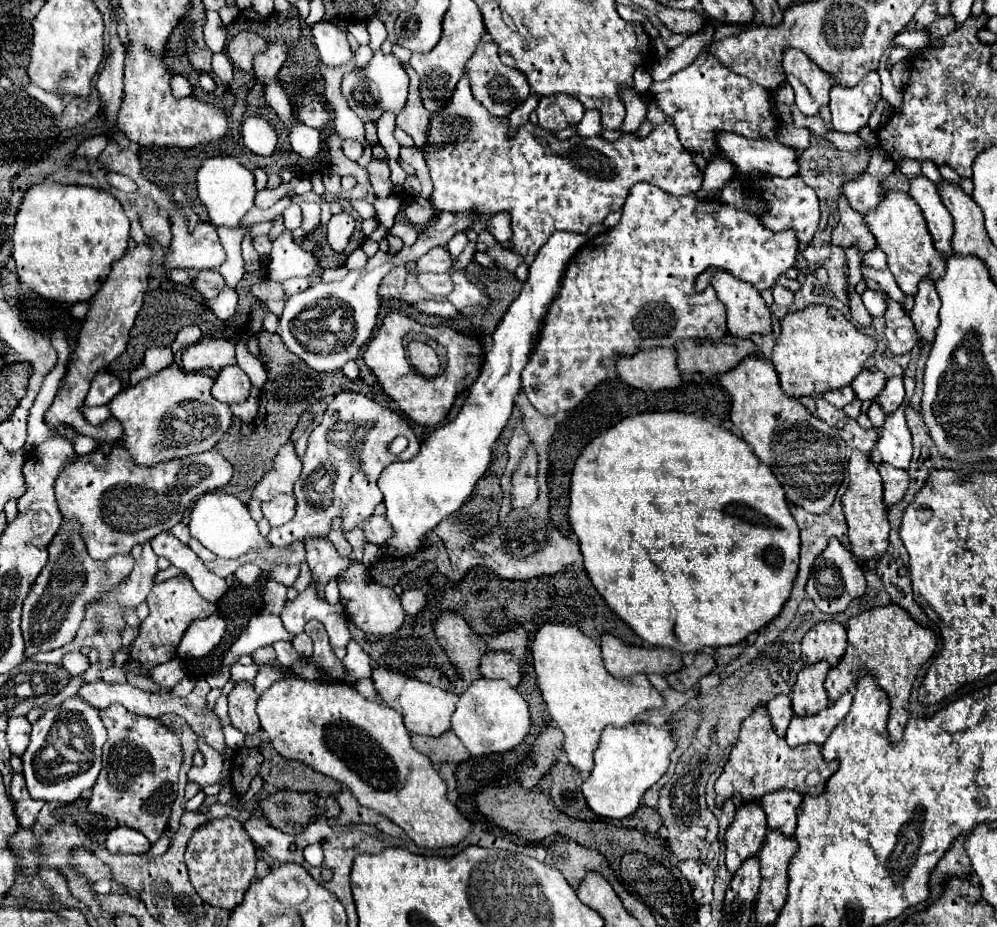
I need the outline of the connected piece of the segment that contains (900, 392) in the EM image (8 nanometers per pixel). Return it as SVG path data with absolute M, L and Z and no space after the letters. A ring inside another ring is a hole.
M890 377L886 387L880 391L876 403L888 415L888 413L896 411L902 405L902 401L904 401L904 383L902 383L902 377Z

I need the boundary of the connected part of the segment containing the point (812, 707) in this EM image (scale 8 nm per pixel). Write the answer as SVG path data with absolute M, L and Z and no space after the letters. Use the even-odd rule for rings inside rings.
M828 663L806 665L794 683L792 689L792 709L796 717L816 715L828 707L828 693L824 689L824 679L828 673Z

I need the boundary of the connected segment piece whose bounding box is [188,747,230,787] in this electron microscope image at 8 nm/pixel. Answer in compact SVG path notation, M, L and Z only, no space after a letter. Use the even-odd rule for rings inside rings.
M206 747L204 751L206 755L206 763L204 767L196 767L196 769L190 769L188 771L188 779L198 783L200 787L206 787L206 785L214 785L214 783L220 783L220 785L228 785L228 777L224 777L222 773L222 755L218 751L214 751L212 747Z

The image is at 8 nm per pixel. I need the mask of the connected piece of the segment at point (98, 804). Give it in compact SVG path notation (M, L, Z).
M110 705L108 709L100 711L102 723L108 731L108 741L102 747L102 771L100 777L96 781L96 785L92 787L92 797L88 803L88 809L92 813L102 813L106 817L114 817L120 825L132 827L136 831L140 831L142 835L146 835L150 839L150 843L156 843L168 821L170 821L170 805L176 801L178 795L178 771L182 765L182 747L180 747L180 739L176 739L174 731L168 729L160 719L152 719L152 717L142 717L136 713L130 713L128 709L120 707L120 705Z

